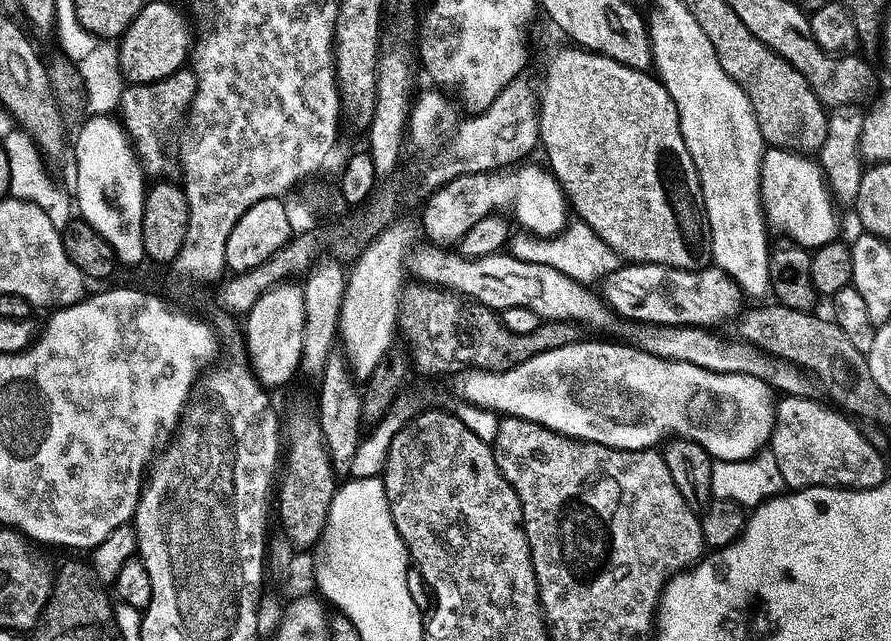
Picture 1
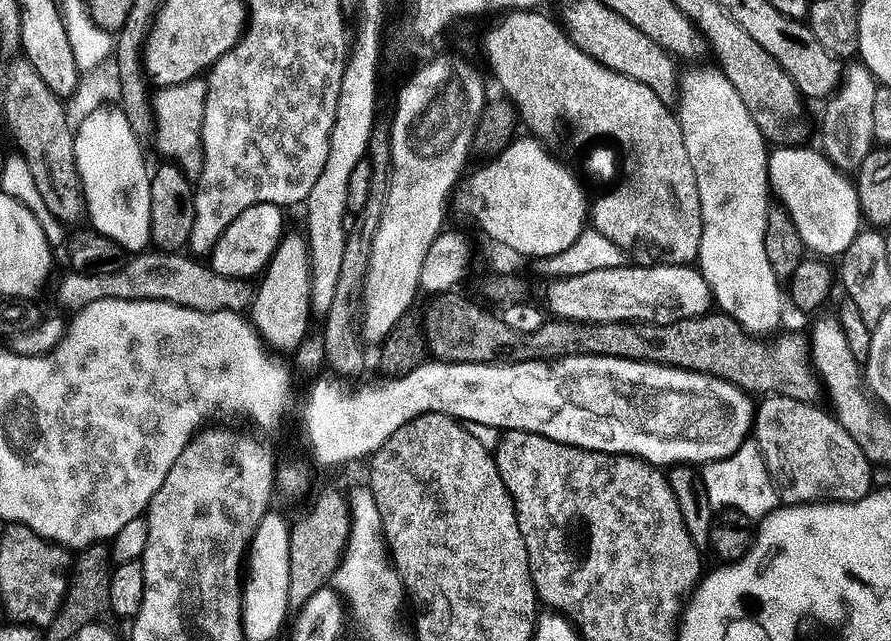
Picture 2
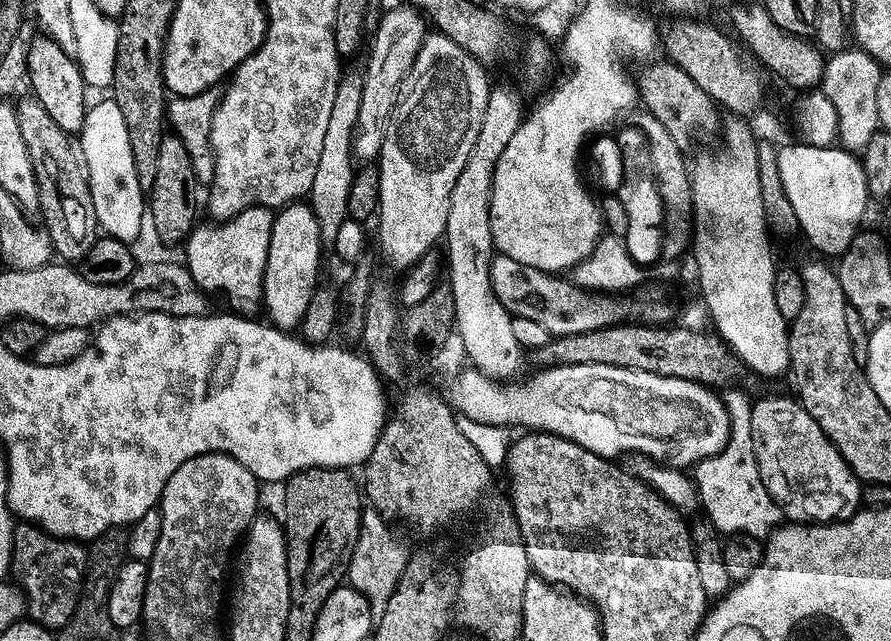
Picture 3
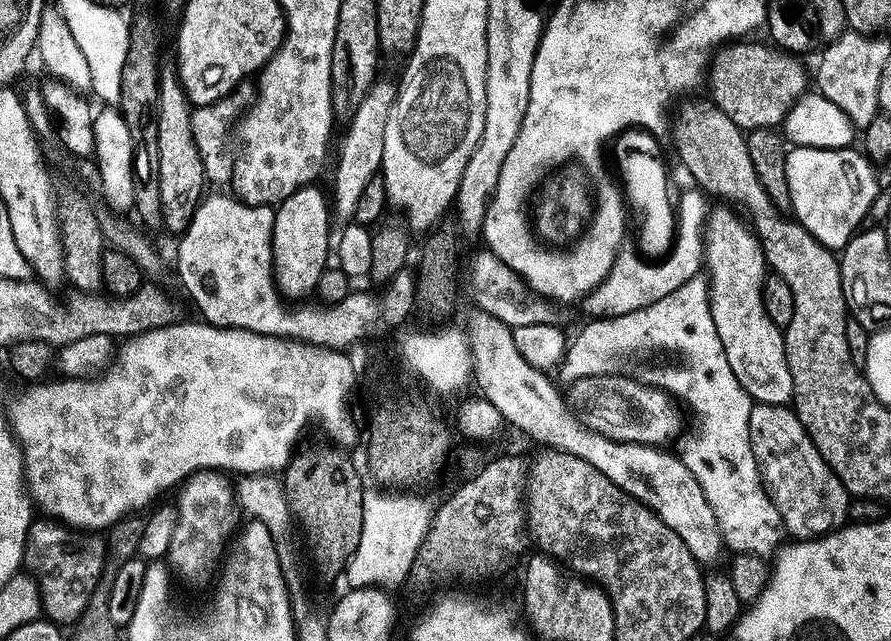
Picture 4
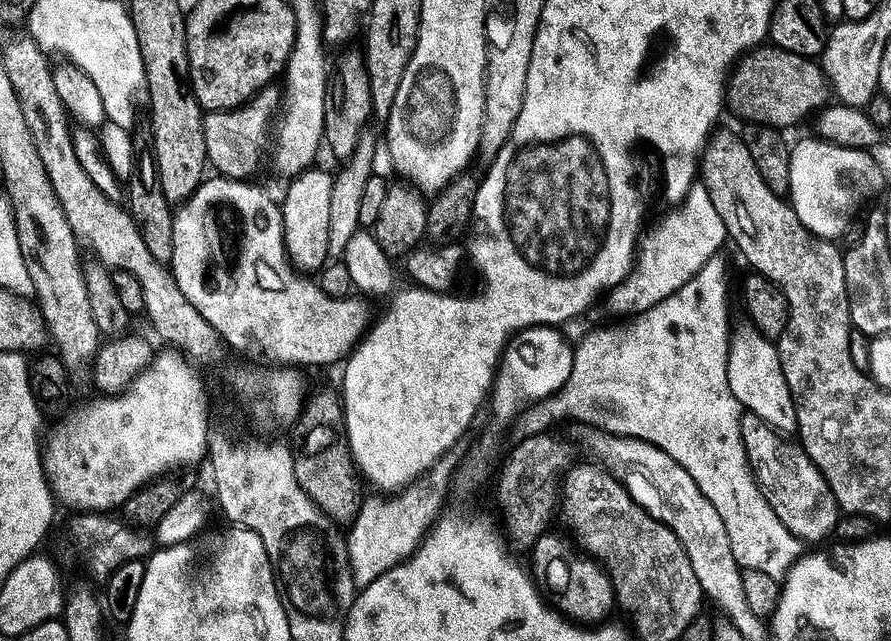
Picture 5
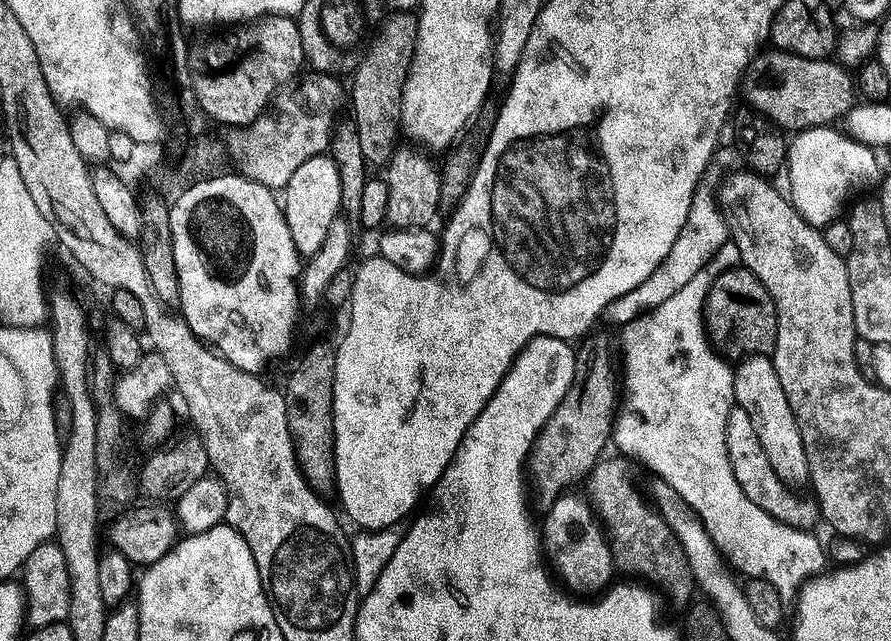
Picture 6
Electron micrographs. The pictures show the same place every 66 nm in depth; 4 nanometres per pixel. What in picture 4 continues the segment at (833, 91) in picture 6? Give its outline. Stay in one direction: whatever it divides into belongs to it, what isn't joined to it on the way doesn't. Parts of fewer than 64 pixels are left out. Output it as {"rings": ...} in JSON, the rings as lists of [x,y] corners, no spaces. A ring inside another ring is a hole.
{"rings":[[[733,42],[721,47],[712,57],[710,65],[710,88],[712,84],[711,103],[718,105],[722,114],[734,122],[745,134],[763,128],[779,129],[784,119],[794,110],[794,106],[810,92],[810,72],[804,69],[803,59],[793,53],[781,52],[775,46],[748,44],[752,42]]]}

